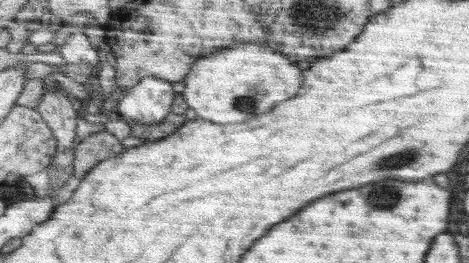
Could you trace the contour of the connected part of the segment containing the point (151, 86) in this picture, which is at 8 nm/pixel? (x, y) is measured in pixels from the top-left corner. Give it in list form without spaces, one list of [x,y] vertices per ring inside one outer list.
[[[145,77],[121,97],[113,117],[154,125],[164,121],[174,101],[172,83],[158,77]]]

